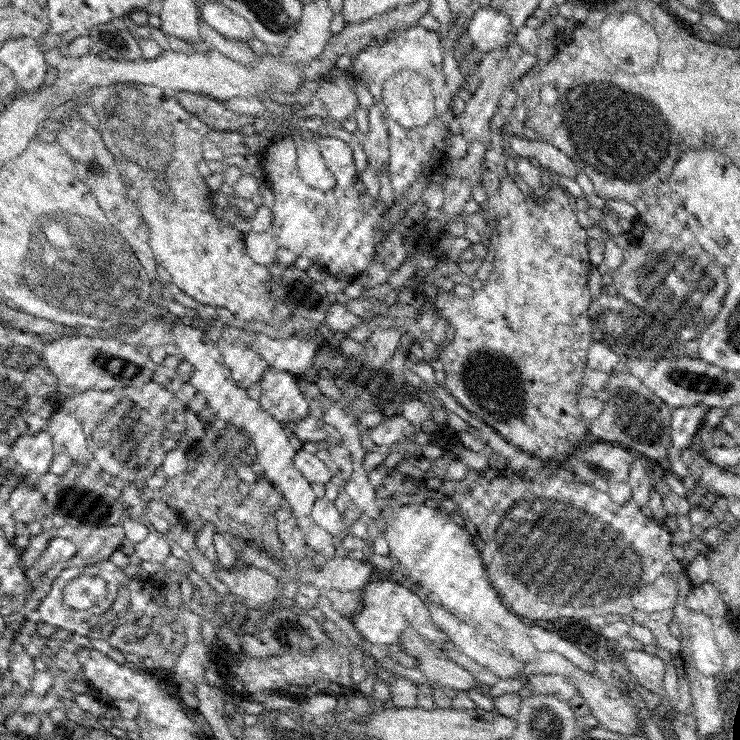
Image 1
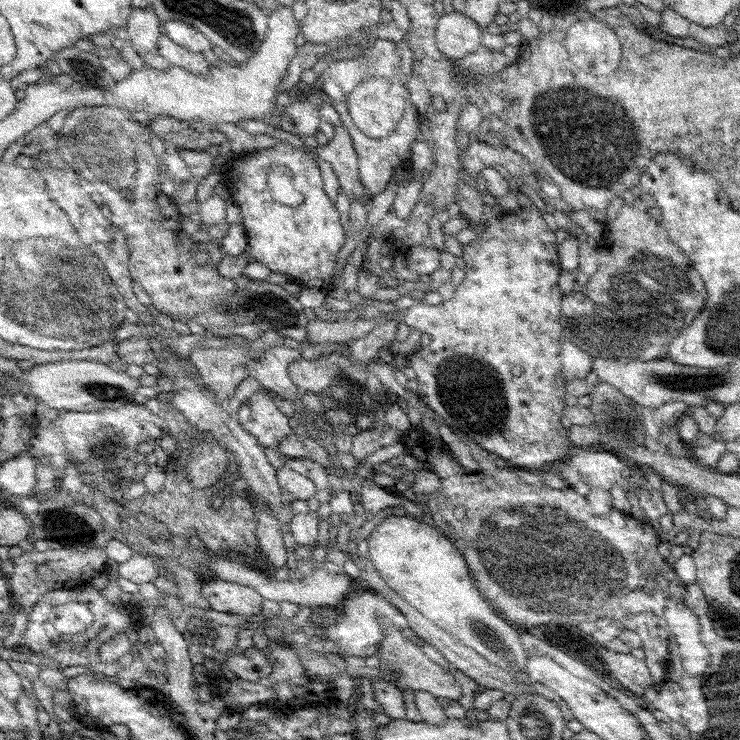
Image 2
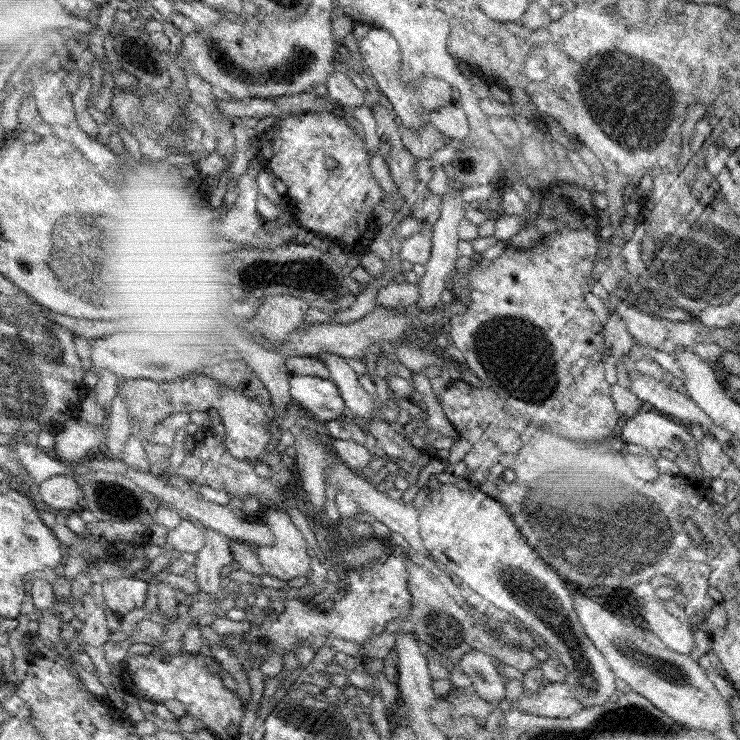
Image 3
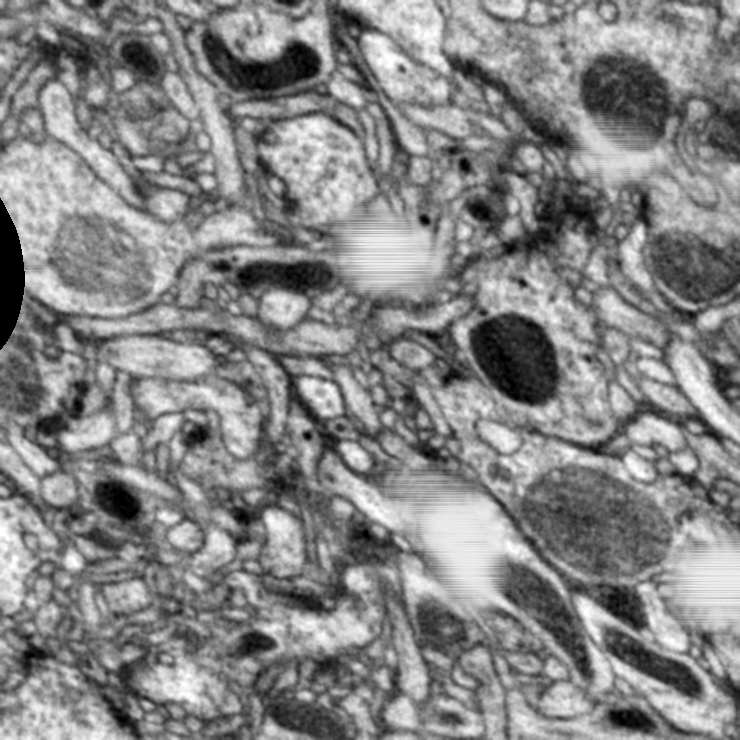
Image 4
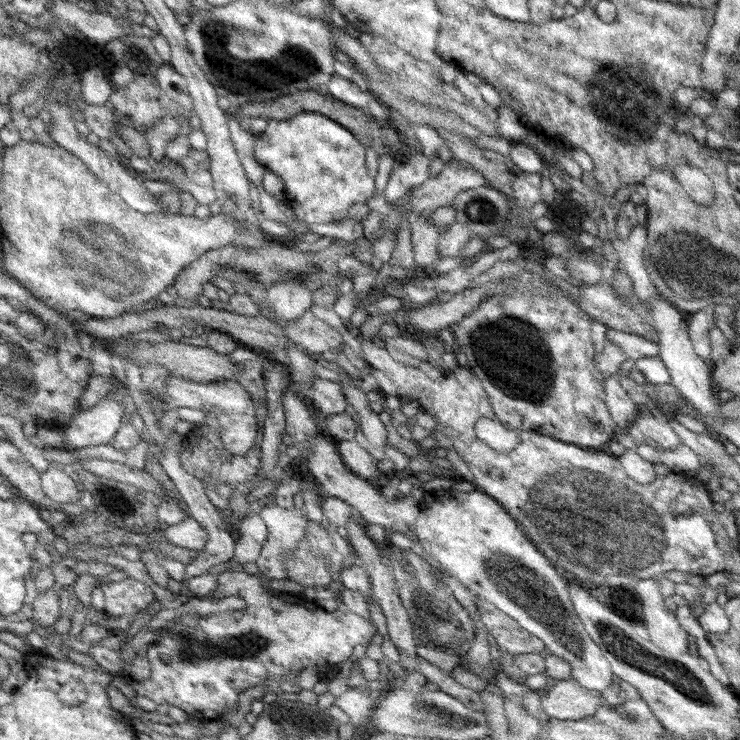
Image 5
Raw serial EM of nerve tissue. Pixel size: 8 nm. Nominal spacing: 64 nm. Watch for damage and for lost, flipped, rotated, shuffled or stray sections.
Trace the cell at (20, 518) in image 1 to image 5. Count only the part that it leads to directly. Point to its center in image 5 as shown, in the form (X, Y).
(57, 485)

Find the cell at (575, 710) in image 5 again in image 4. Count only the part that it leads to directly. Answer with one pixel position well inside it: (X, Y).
(561, 700)

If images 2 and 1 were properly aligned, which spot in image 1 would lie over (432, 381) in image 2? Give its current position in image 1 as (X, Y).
(454, 370)

